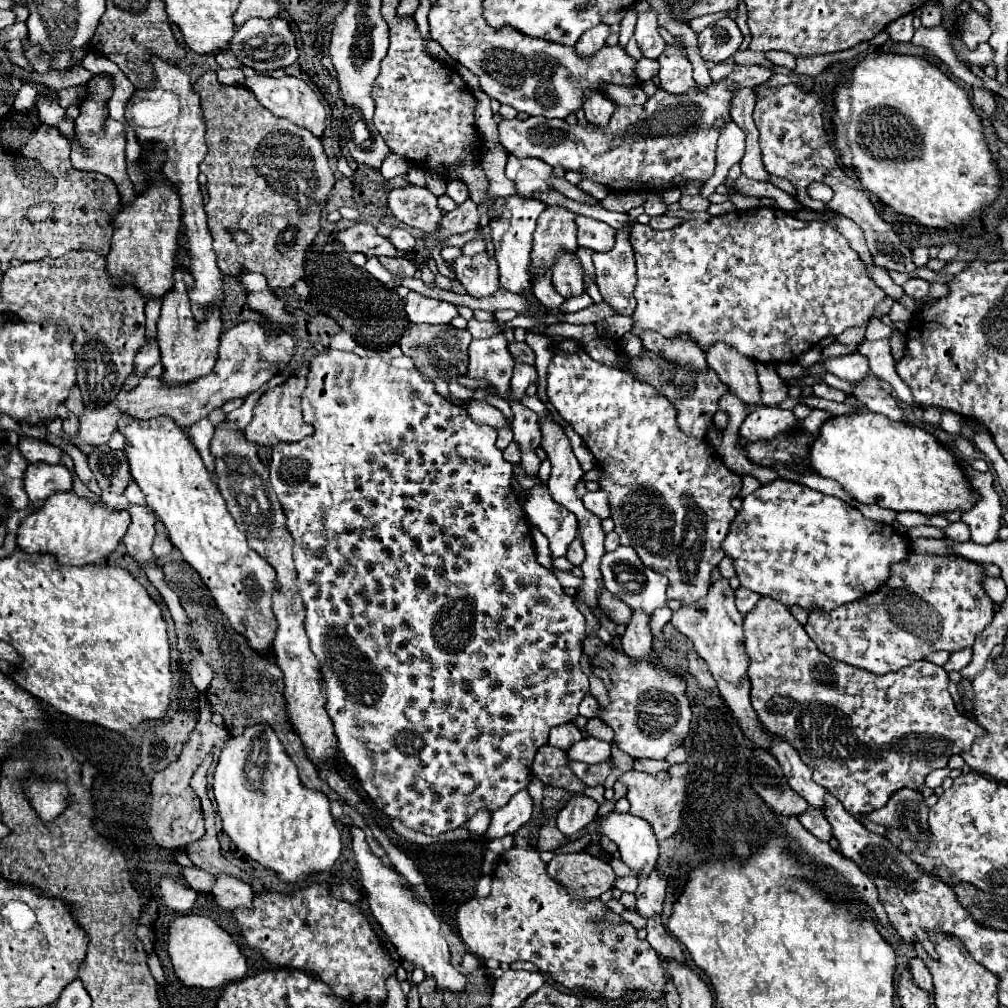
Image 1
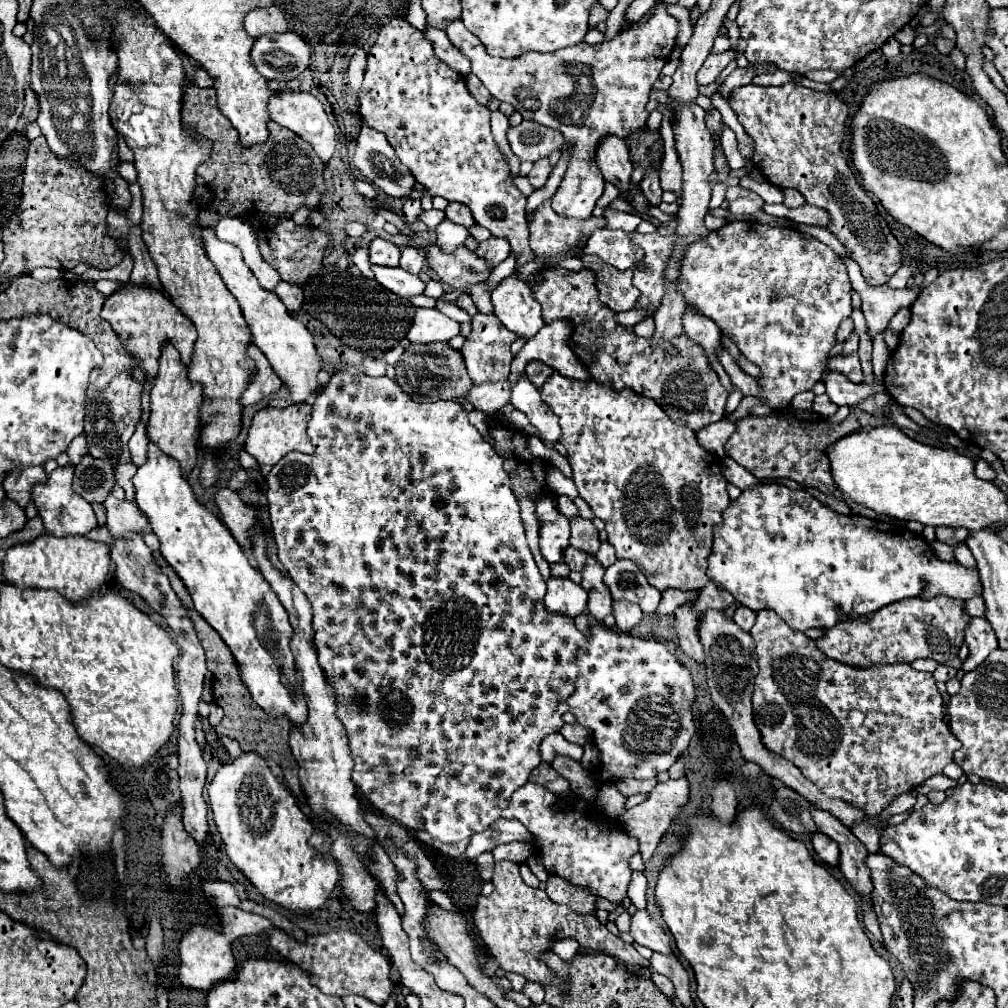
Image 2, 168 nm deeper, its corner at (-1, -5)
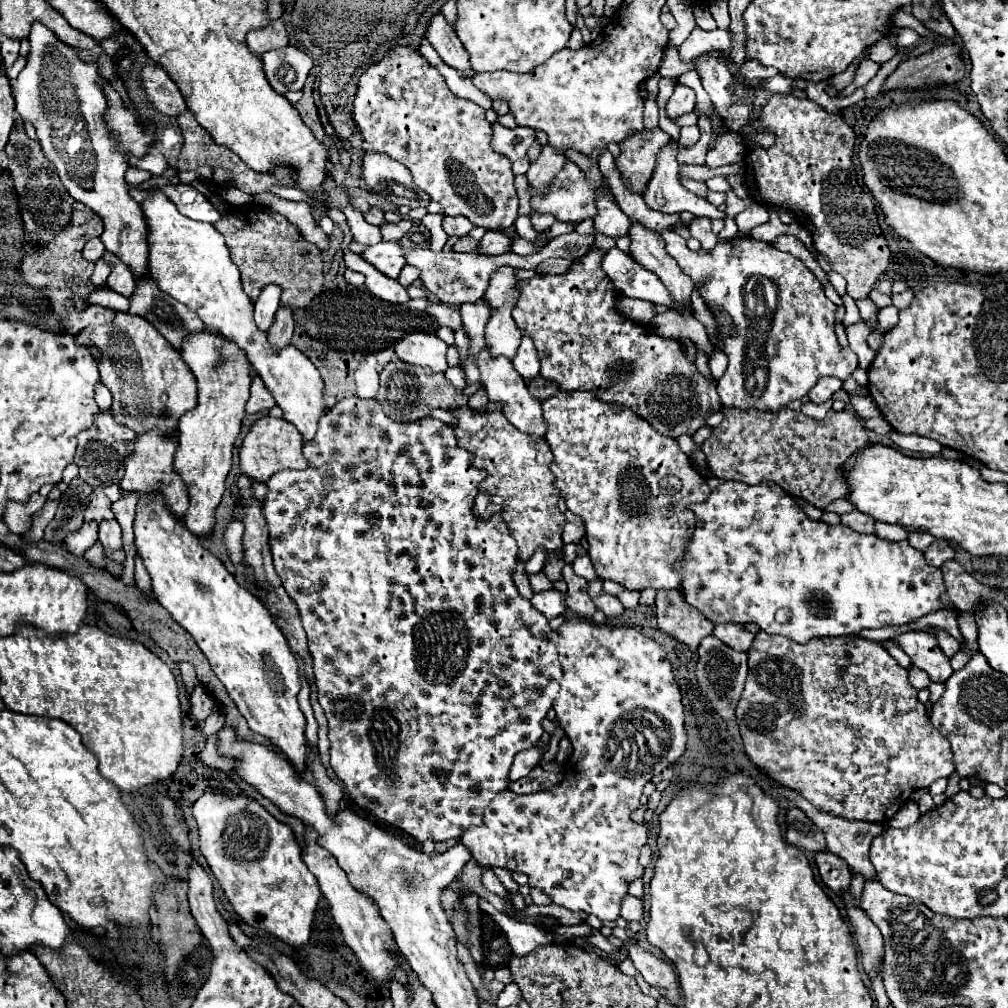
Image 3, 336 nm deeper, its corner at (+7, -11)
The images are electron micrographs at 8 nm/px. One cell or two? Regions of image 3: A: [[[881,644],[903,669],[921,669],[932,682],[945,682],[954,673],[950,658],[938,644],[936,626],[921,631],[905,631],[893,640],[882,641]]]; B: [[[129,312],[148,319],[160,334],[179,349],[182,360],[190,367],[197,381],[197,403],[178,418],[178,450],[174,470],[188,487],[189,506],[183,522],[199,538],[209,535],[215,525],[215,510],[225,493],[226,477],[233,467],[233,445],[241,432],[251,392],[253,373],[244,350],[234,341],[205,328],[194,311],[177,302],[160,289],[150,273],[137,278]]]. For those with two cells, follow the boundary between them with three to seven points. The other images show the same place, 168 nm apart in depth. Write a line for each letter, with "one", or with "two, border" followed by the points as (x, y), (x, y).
A: two, border (893, 639), (904, 653), (913, 666)
B: two, border (204, 328), (189, 330), (180, 340), (180, 349)

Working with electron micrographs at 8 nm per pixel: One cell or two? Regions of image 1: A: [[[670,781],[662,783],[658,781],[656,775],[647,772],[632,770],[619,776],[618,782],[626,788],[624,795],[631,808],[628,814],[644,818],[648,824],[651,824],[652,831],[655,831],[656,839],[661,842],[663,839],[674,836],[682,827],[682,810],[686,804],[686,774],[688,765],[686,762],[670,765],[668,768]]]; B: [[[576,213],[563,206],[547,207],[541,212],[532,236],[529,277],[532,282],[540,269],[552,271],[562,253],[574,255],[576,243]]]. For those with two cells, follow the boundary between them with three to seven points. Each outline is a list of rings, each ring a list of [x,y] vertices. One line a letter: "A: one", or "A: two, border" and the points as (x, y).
A: one
B: one

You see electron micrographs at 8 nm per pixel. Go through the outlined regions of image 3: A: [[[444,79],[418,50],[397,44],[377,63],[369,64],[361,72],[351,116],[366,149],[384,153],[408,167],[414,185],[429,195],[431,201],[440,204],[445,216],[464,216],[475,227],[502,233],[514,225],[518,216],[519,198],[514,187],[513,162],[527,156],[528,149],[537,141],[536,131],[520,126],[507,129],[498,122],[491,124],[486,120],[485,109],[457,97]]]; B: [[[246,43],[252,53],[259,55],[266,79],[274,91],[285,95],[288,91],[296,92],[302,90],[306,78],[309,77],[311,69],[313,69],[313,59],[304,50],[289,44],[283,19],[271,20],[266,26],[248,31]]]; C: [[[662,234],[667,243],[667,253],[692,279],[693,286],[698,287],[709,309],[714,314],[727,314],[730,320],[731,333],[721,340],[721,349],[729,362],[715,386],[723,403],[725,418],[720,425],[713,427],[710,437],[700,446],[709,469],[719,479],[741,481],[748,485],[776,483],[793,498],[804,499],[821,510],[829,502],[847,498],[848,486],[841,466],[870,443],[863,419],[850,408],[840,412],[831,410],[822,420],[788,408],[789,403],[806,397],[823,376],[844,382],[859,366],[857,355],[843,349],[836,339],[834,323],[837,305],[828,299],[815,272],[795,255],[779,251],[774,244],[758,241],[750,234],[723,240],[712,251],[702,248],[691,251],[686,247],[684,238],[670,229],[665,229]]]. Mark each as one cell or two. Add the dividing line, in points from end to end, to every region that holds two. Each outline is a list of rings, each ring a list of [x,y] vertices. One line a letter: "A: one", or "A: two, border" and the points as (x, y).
A: two, border (492, 124), (491, 148), (504, 154), (512, 162)
B: two, border (288, 44), (269, 48), (259, 55)
C: two, border (787, 406), (782, 406), (775, 411), (760, 409), (741, 410), (730, 406), (723, 408)

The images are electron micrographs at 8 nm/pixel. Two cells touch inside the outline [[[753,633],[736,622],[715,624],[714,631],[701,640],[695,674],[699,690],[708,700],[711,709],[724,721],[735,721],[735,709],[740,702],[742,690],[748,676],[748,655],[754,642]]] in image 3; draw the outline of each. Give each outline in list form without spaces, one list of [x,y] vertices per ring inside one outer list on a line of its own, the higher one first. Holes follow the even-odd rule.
[[[736,622],[715,624],[714,631],[711,634],[738,652],[748,652],[755,637],[744,625]]]
[[[707,635],[698,646],[699,656],[696,664],[695,674],[699,690],[708,700],[711,709],[724,721],[735,721],[735,709],[740,702],[742,690],[748,676],[747,652],[738,652],[733,647],[728,647],[721,639],[714,635]]]

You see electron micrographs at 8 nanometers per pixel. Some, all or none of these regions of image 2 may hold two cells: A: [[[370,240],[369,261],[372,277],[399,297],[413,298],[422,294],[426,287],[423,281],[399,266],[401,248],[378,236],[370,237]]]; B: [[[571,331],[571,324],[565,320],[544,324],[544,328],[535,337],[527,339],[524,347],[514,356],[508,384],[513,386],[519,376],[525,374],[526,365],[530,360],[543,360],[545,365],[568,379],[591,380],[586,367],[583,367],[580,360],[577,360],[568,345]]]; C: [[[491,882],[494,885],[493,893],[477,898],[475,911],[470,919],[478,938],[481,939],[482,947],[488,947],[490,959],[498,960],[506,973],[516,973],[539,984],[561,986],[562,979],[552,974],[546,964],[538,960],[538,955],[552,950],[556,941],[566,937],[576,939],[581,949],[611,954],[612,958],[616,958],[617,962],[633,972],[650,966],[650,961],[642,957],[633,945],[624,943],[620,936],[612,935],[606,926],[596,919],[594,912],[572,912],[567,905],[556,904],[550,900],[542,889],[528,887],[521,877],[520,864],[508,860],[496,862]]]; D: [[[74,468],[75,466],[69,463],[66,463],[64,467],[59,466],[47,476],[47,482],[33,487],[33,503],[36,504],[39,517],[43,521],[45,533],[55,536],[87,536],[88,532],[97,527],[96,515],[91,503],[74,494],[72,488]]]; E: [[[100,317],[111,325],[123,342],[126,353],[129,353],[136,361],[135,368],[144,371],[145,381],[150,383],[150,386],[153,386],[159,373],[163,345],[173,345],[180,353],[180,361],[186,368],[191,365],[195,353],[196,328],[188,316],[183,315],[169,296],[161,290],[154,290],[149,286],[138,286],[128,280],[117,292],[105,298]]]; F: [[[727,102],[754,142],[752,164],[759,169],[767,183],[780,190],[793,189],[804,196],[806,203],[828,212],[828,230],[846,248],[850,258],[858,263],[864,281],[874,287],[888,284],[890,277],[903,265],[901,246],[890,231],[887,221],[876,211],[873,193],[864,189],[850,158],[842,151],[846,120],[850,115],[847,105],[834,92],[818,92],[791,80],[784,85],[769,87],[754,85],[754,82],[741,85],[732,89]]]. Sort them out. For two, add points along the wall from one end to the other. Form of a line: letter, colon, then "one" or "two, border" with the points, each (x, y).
A: two, border (371, 264), (385, 266), (399, 266)
B: one
C: one
D: one
E: one
F: one

